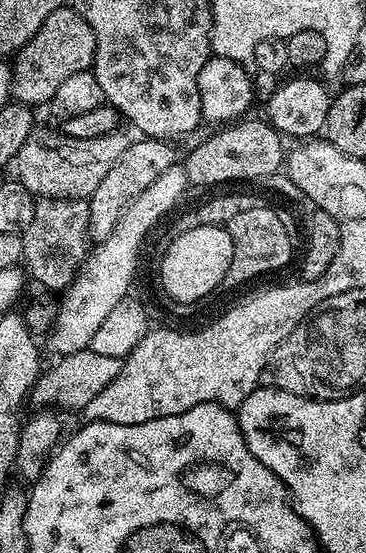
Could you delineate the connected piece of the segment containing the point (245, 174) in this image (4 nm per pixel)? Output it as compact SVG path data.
M240 119L235 123L212 131L208 139L196 145L182 161L189 182L196 185L224 185L227 181L260 181L281 172L286 161L285 138L267 120L248 121Z

